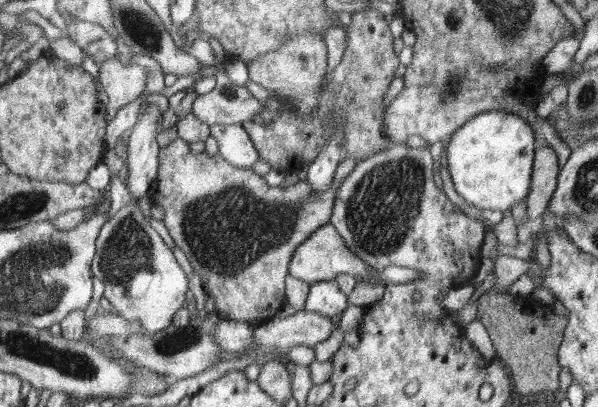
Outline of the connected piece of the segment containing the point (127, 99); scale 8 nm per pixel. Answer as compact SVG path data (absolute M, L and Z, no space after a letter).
M114 56L99 66L99 87L102 87L106 98L105 108L110 121L116 117L120 107L132 103L146 92L146 71L137 65L124 67Z

